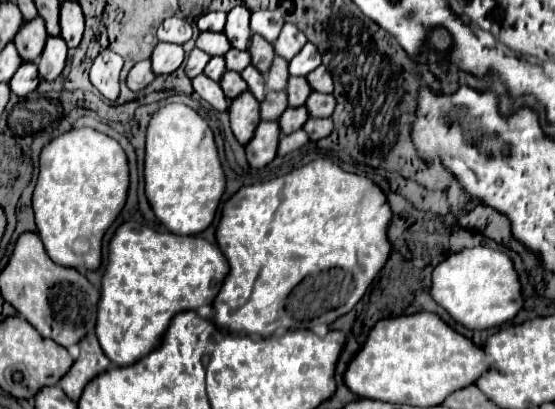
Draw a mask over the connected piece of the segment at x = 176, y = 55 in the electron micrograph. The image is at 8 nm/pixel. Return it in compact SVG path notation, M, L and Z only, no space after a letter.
M159 43L151 57L153 71L157 75L177 71L183 61L185 61L185 51L181 45L175 45L175 43Z

